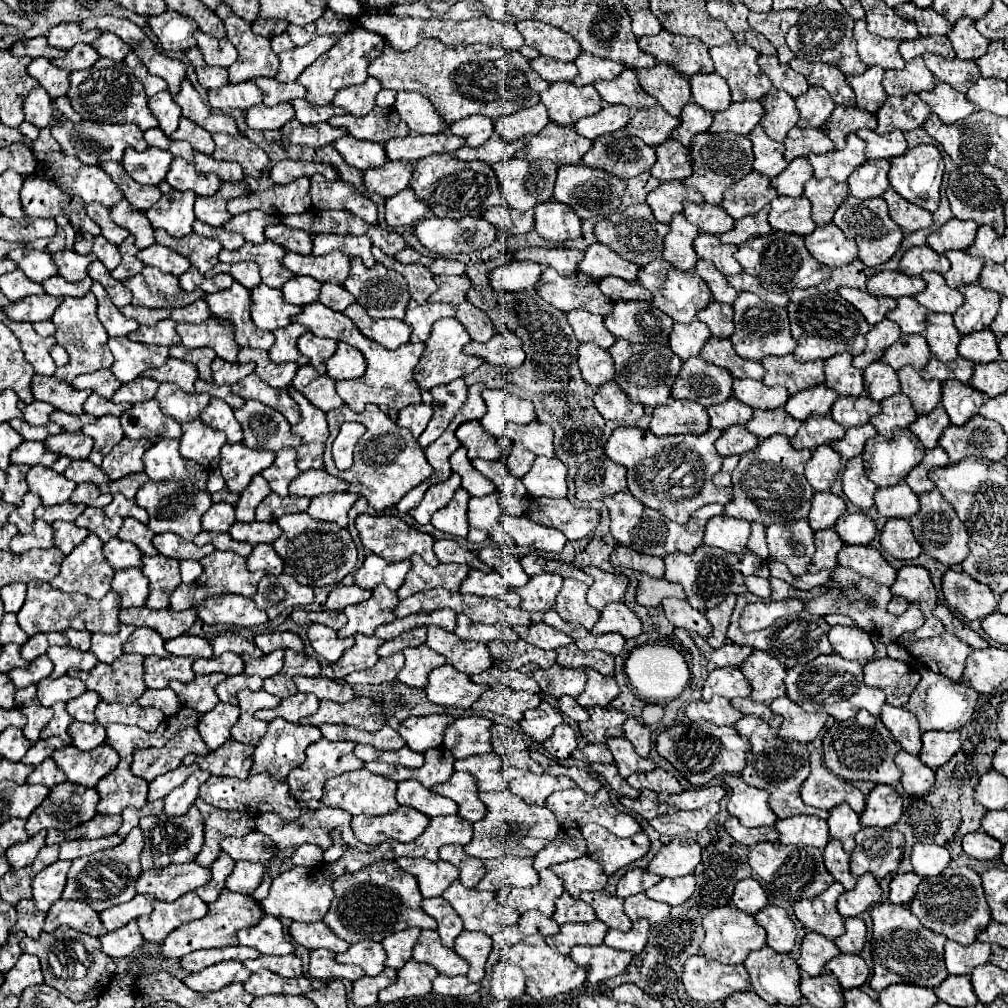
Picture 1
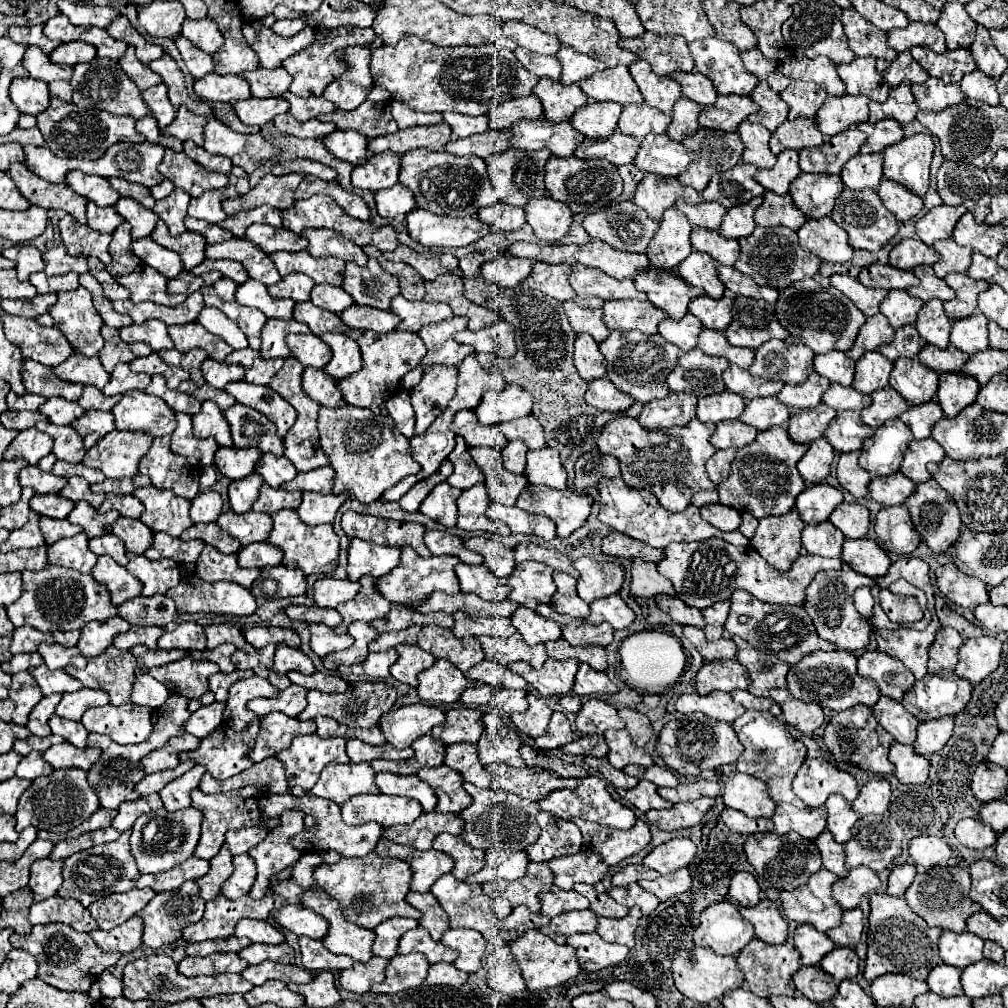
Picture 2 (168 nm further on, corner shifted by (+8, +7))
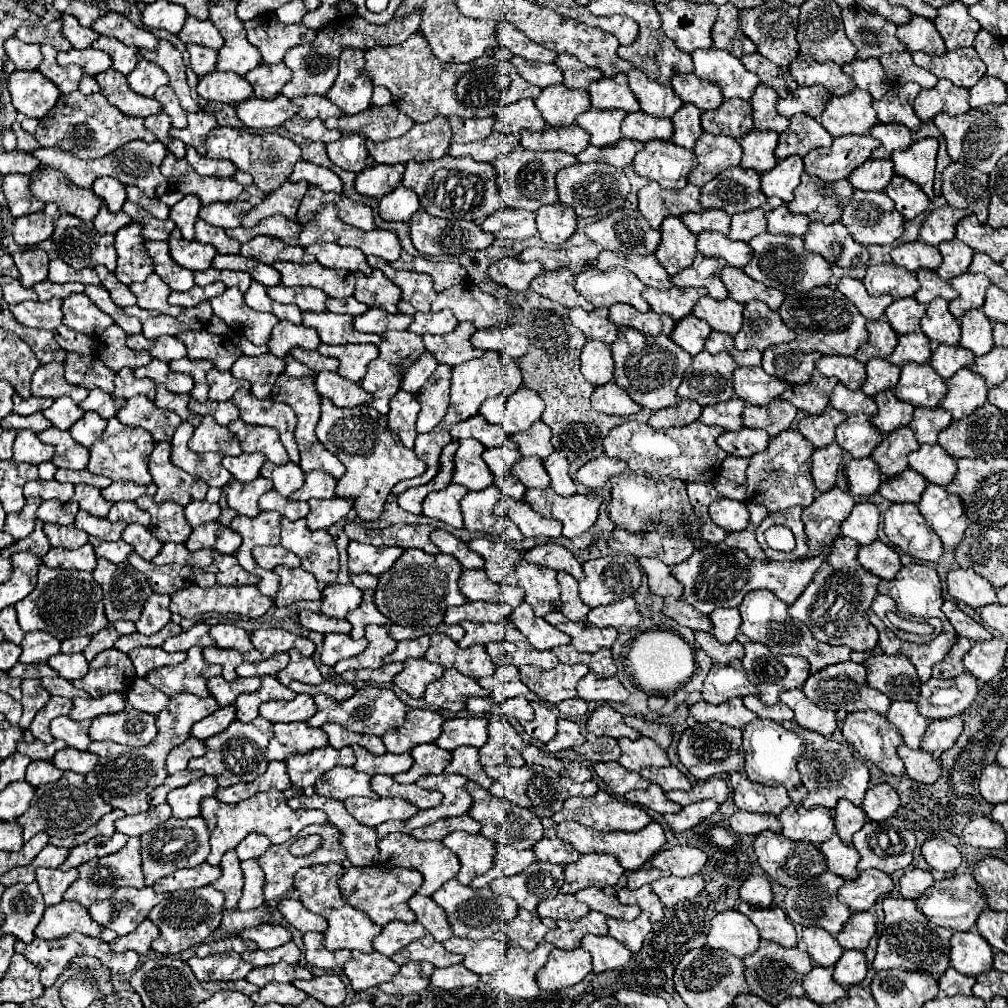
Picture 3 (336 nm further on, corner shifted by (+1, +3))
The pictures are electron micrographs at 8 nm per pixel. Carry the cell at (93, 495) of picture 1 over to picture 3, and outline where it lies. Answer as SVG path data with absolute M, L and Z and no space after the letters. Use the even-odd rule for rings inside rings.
M76 485L76 493L72 497L72 501L76 501L80 505L80 509L96 515L96 517L106 517L112 503L102 499L100 489L92 487L92 485Z

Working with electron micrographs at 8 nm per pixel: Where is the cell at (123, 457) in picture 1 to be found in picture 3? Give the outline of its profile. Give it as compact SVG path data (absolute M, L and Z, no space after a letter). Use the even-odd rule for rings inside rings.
M116 417L108 421L102 437L90 447L88 471L96 475L106 475L112 481L132 481L138 485L150 485L152 477L148 473L148 459L154 449L154 439L146 429L126 427Z

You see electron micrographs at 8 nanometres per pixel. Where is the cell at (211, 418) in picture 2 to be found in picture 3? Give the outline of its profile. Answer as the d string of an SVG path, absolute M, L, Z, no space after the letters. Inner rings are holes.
M206 415L202 419L202 423L196 427L188 447L194 453L214 451L214 453L220 453L220 455L230 455L230 457L236 457L236 455L242 453L236 435L230 433L228 427L218 425L210 415Z

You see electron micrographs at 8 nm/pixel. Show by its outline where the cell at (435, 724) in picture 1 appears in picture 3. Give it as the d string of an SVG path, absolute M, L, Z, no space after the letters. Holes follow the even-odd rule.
M410 709L406 721L396 731L388 731L382 741L388 753L408 753L420 743L434 743L442 733L444 719L436 711Z

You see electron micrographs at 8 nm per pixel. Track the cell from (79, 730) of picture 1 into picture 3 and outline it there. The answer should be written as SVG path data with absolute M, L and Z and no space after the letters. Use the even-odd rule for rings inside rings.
M64 715L50 723L50 733L54 735L54 739L66 741L68 747L86 751L90 745L90 737L88 737L90 723L92 721L74 721L68 715Z

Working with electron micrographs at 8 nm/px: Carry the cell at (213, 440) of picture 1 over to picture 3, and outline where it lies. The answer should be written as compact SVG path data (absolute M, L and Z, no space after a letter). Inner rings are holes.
M182 423L172 437L172 453L170 461L186 471L188 475L204 479L210 487L224 487L232 481L232 475L222 467L222 455L210 453L194 453L188 449L188 439L192 437L194 427L190 423Z

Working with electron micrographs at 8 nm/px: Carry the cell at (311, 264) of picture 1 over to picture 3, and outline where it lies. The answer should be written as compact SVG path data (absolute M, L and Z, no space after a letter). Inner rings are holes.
M290 261L274 263L286 287L318 287L328 297L354 295L354 275L342 269L326 269L320 263L298 265Z

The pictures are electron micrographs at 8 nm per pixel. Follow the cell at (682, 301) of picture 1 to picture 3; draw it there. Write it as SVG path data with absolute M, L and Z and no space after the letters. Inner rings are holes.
M650 287L644 289L644 299L650 303L650 309L656 313L672 315L674 321L680 321L682 317L692 313L692 307L702 295L704 295L702 289L678 289L678 287L670 287L664 291Z

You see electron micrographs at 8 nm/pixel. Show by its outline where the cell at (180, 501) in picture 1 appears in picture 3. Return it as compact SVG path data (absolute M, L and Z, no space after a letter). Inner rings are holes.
M142 495L134 501L140 509L148 511L152 515L152 523L150 523L150 531L152 535L156 535L156 539L160 539L162 543L170 541L170 543L186 543L186 539L192 533L190 523L184 517L184 507L172 501L166 503L154 503L152 497Z

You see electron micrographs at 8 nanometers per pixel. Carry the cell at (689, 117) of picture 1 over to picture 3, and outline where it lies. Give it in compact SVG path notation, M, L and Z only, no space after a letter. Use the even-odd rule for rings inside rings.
M686 103L680 107L680 111L672 117L674 123L674 135L672 141L684 149L694 149L698 137L702 135L702 127L700 127L700 115L702 111L698 107L694 107L692 103Z

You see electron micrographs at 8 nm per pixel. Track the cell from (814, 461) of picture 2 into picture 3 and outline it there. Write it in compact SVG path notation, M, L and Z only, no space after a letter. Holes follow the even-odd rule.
M830 443L812 453L812 477L818 491L830 491L836 485L836 473L842 457L844 449L838 443Z

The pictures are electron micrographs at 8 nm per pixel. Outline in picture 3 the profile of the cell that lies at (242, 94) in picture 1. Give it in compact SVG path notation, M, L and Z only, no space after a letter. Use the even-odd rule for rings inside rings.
M216 69L200 79L196 91L206 101L222 101L230 105L236 105L254 95L250 83L246 83L244 77L234 75L230 71L228 73L216 71Z

